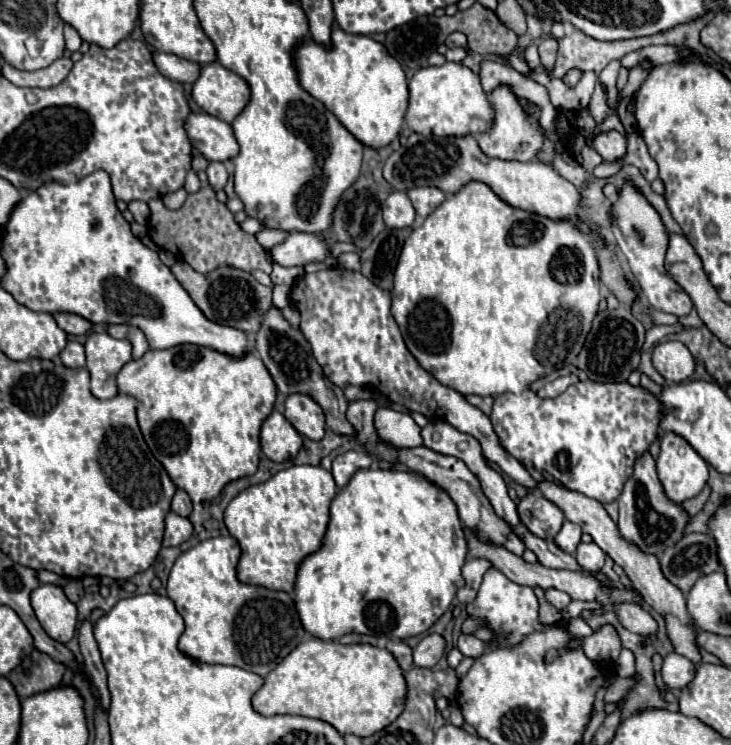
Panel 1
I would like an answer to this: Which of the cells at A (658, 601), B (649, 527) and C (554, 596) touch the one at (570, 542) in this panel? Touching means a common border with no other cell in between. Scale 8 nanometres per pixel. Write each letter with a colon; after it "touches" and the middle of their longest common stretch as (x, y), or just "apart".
A: touches (576, 524)
B: apart
C: apart

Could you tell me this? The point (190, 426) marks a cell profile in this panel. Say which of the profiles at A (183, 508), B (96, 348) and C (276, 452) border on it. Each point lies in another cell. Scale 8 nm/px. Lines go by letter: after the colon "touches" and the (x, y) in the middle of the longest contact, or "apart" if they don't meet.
A: touches (188, 495)
B: touches (118, 372)
C: touches (260, 431)

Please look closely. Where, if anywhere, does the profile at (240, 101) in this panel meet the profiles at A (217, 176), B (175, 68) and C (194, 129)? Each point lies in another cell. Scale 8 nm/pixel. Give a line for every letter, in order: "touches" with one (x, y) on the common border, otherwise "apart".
A: apart
B: touches (198, 76)
C: touches (216, 117)

